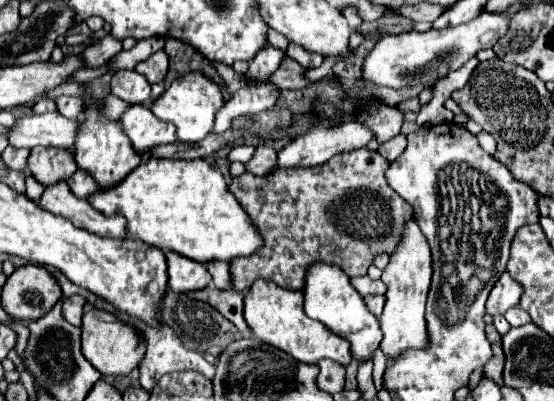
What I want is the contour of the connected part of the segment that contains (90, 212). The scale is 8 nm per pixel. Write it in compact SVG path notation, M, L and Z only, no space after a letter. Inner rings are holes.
M59 182L59 184L53 184L53 186L45 188L45 192L39 200L39 206L57 214L57 216L61 216L61 218L71 220L77 228L89 230L97 236L117 238L117 240L127 238L123 216L107 218L105 214L97 212L87 200L75 198L73 192L69 190L67 182Z

